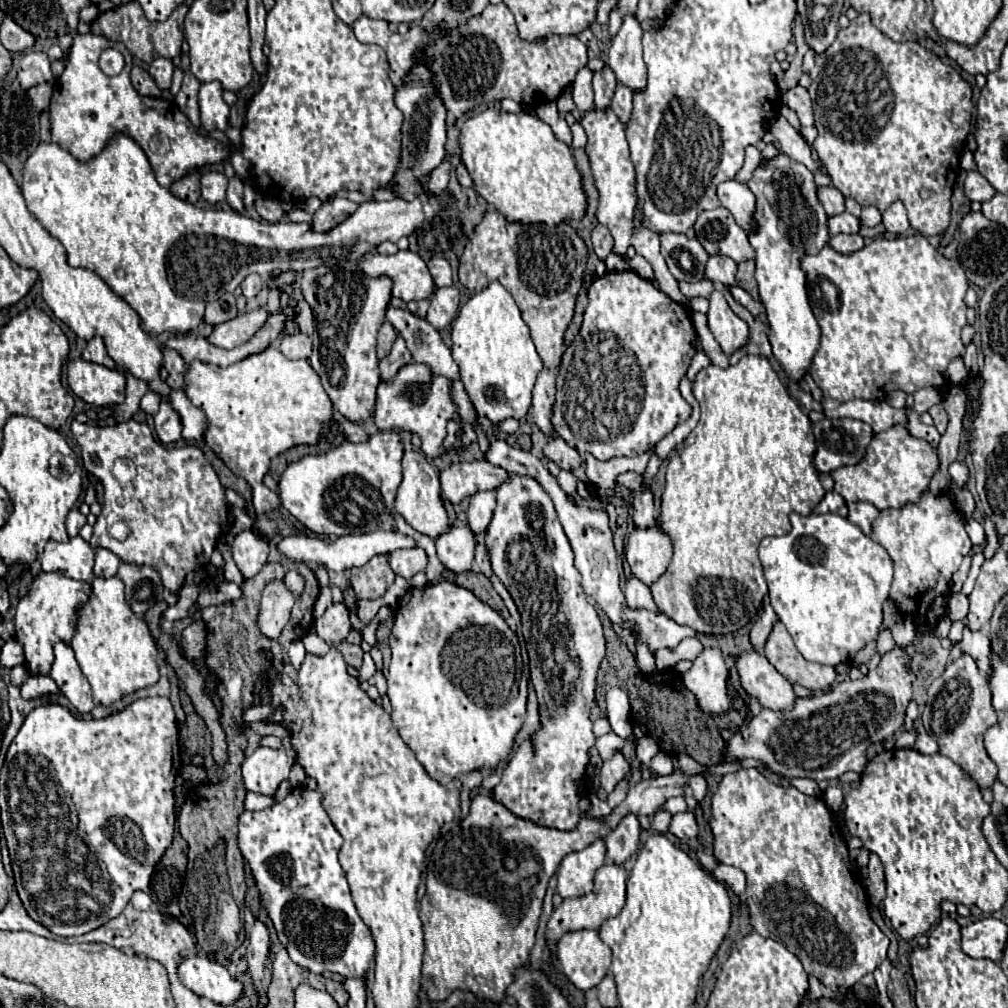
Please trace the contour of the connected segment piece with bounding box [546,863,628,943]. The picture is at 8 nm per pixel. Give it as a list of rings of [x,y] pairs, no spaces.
[[[606,863],[596,871],[594,877],[594,889],[588,895],[582,897],[572,897],[564,899],[560,907],[554,909],[550,921],[548,921],[548,931],[546,939],[548,943],[556,943],[566,931],[578,931],[578,929],[600,929],[600,925],[618,915],[624,907],[624,897],[626,897],[626,881],[628,881],[628,871],[622,865],[616,863]]]

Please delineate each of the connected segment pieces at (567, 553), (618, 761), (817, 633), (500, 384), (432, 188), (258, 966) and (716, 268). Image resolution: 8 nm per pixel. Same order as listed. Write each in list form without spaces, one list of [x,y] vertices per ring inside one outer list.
[[[510,475],[510,479],[498,487],[496,501],[498,503],[494,509],[494,517],[486,531],[486,547],[494,573],[506,585],[522,615],[522,633],[530,655],[530,677],[540,703],[542,729],[532,735],[534,747],[530,741],[524,741],[516,749],[514,757],[502,773],[502,781],[494,787],[494,799],[520,819],[552,829],[574,829],[580,821],[580,791],[584,793],[586,789],[584,771],[588,763],[588,749],[594,745],[592,721],[588,717],[588,711],[594,705],[596,671],[604,657],[602,623],[596,609],[588,603],[586,593],[582,591],[570,543],[558,521],[554,503],[542,489],[542,485],[528,475]]]
[[[620,751],[612,755],[612,759],[604,761],[602,765],[602,789],[606,793],[612,793],[614,787],[630,773],[630,763],[624,759]]]
[[[790,513],[790,523],[792,531],[788,535],[764,537],[758,549],[772,607],[778,619],[786,625],[796,649],[804,655],[806,661],[832,667],[838,663],[850,663],[868,641],[878,637],[882,623],[882,603],[888,599],[894,573],[892,561],[882,545],[874,543],[856,525],[840,515],[812,513],[804,517]]]
[[[498,281],[474,293],[460,307],[452,323],[452,357],[460,367],[460,379],[478,413],[486,415],[492,423],[508,417],[526,417],[536,375],[542,371],[542,359],[536,353],[530,327],[524,323],[516,301]]]
[[[448,155],[444,157],[444,161],[442,161],[442,167],[438,167],[438,171],[434,171],[432,175],[430,175],[430,181],[428,181],[428,185],[424,187],[426,189],[426,193],[428,195],[440,195],[446,187],[448,187],[448,175],[450,173],[450,163],[448,163]]]
[[[256,919],[252,929],[250,929],[250,945],[248,945],[246,959],[248,959],[248,971],[252,973],[256,989],[260,993],[260,1005],[266,1005],[266,997],[262,995],[260,979],[262,979],[262,973],[264,973],[268,953],[270,953],[270,931],[268,931],[264,921]]]
[[[714,255],[708,259],[706,263],[706,273],[704,277],[716,285],[732,285],[734,283],[734,271],[736,271],[736,263],[730,257],[724,255]]]

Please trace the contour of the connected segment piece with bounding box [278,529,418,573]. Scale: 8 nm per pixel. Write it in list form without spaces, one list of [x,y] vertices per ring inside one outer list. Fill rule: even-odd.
[[[378,529],[374,533],[366,533],[366,535],[342,535],[336,539],[320,539],[320,537],[308,537],[308,535],[290,535],[284,537],[278,543],[278,549],[282,555],[292,557],[294,561],[304,561],[304,563],[320,563],[330,571],[348,571],[354,567],[364,567],[374,555],[388,555],[396,549],[410,549],[410,547],[418,547],[414,537],[408,537],[400,531],[384,531]]]

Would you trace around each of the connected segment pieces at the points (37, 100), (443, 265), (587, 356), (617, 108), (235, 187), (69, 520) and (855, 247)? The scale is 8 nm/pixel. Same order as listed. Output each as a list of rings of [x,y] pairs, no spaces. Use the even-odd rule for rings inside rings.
[[[38,85],[38,87],[32,87],[28,89],[28,95],[32,99],[32,103],[38,107],[38,111],[44,111],[48,109],[50,105],[50,95],[52,95],[52,85]]]
[[[430,259],[428,269],[430,269],[432,277],[434,277],[436,287],[452,285],[452,269],[450,269],[450,263],[446,259]]]
[[[608,271],[604,277],[596,279],[590,289],[588,289],[588,309],[584,313],[584,321],[580,327],[580,333],[576,335],[576,339],[566,347],[566,353],[562,355],[562,365],[558,371],[558,379],[556,379],[556,403],[552,407],[552,425],[554,431],[570,445],[574,447],[580,455],[592,453],[596,459],[606,461],[612,457],[636,457],[642,455],[646,451],[652,451],[676,425],[680,425],[682,421],[686,421],[690,417],[692,407],[682,399],[680,391],[678,391],[678,383],[680,379],[686,375],[688,365],[694,357],[694,349],[692,349],[692,341],[694,341],[694,329],[692,329],[692,319],[690,319],[690,311],[686,311],[686,307],[682,307],[680,303],[672,301],[666,293],[662,293],[654,283],[642,279],[640,275],[636,275],[634,271]],[[580,405],[586,405],[586,419],[578,421],[576,419],[576,409]]]
[[[616,83],[616,93],[612,97],[612,105],[610,107],[620,117],[620,121],[626,123],[628,117],[630,117],[630,111],[632,111],[632,91],[626,85]]]
[[[234,175],[230,179],[230,185],[228,185],[228,191],[226,191],[226,201],[232,209],[244,213],[244,205],[242,205],[242,189],[244,189],[244,183],[238,175]]]
[[[72,509],[66,517],[66,529],[70,537],[76,537],[78,531],[82,529],[82,525],[86,525],[86,515],[82,515],[78,509]]]
[[[832,235],[830,239],[830,247],[836,251],[836,253],[842,253],[842,255],[852,255],[856,251],[860,251],[864,247],[864,239],[860,235]]]

